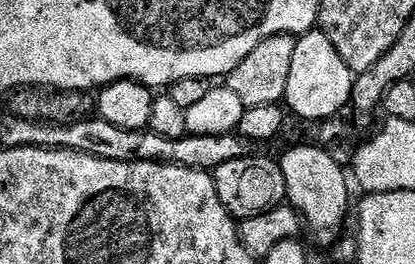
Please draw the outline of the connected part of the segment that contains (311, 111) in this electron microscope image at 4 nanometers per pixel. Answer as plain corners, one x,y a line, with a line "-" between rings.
322,31
303,32
296,39
296,54
292,58
292,74
288,78
285,107
291,113
294,111
302,120
325,122
335,119
339,115
337,112
350,104
355,75
344,58
336,54
336,46
328,42

